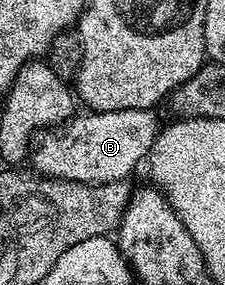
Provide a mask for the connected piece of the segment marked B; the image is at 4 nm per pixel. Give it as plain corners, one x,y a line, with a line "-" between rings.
139,108
138,110
110,110
94,112
91,110
73,115
71,120
39,133
30,152
30,164
39,175
50,176
54,180
73,180
83,184
105,184
115,180
127,181
128,175
136,166
147,159
149,151
160,129
160,122
155,109

